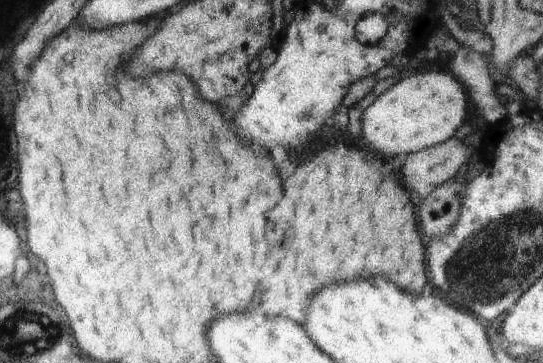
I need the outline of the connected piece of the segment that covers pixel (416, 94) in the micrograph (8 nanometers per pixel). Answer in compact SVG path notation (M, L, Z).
M449 70L414 73L399 80L377 97L375 102L363 112L363 136L369 144L375 146L377 152L385 156L411 154L424 148L434 147L451 137L458 137L458 129L465 124L467 118L467 92L458 80L453 78Z

